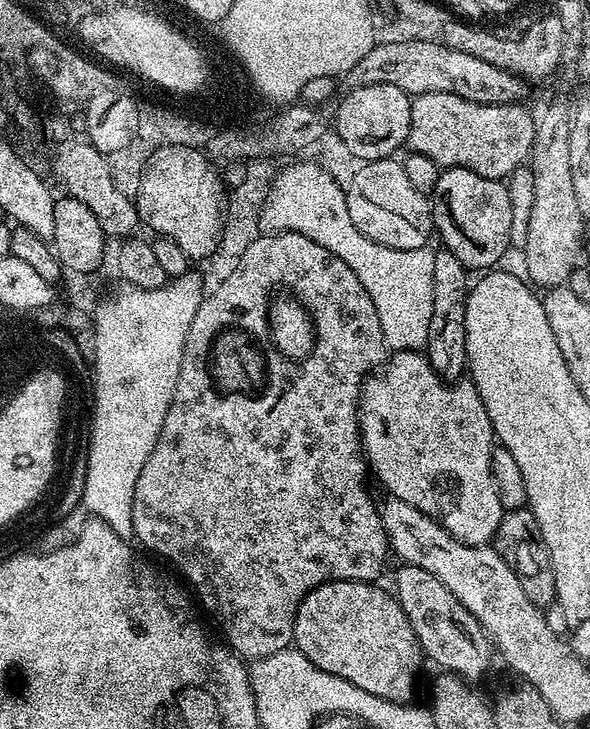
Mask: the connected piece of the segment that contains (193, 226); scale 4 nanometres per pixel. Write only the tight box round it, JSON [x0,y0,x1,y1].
[134,142,226,261]

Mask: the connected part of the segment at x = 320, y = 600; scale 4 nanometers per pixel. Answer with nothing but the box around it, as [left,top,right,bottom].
[292,580,426,704]

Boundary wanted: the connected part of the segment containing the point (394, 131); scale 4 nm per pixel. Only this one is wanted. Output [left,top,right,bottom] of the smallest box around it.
[334,84,412,162]

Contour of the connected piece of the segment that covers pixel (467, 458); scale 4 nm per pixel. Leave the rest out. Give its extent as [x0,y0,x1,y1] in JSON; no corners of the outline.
[360,351,505,545]

